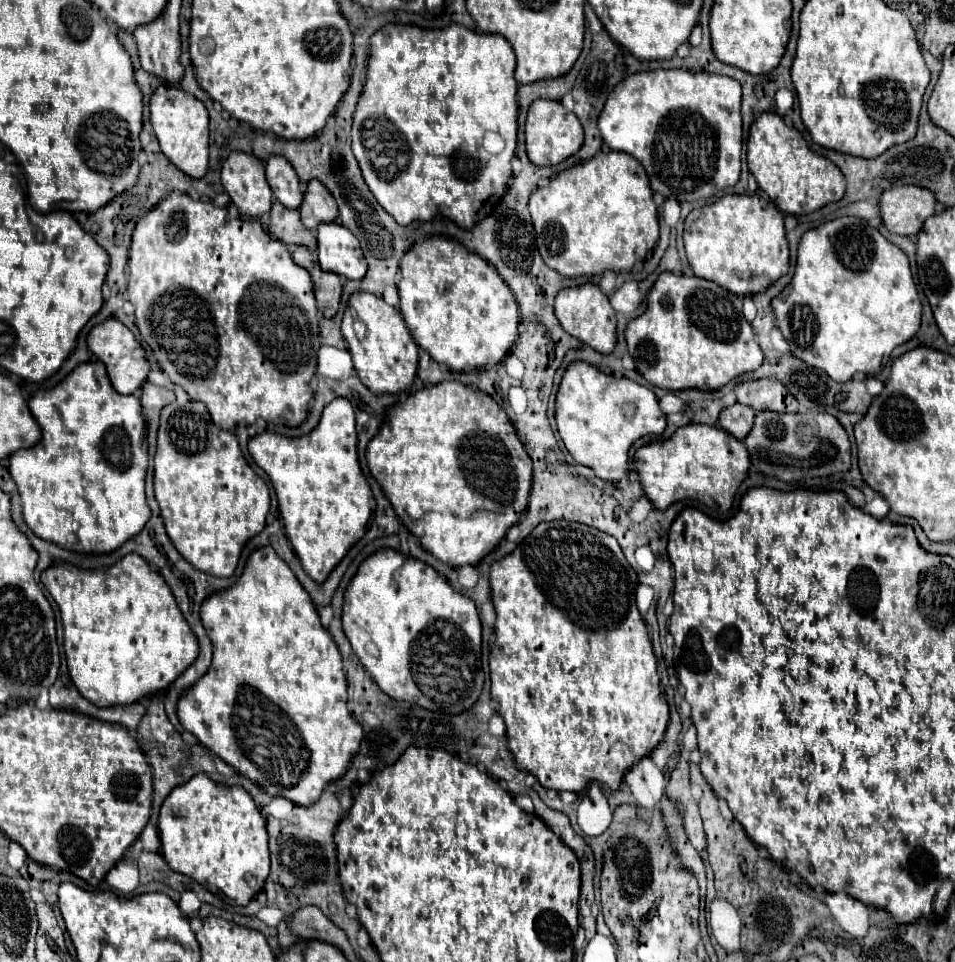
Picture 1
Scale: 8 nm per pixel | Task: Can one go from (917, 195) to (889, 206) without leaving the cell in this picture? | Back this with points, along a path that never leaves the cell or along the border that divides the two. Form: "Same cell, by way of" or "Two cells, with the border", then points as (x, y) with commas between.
Same cell, by way of (893, 199)

